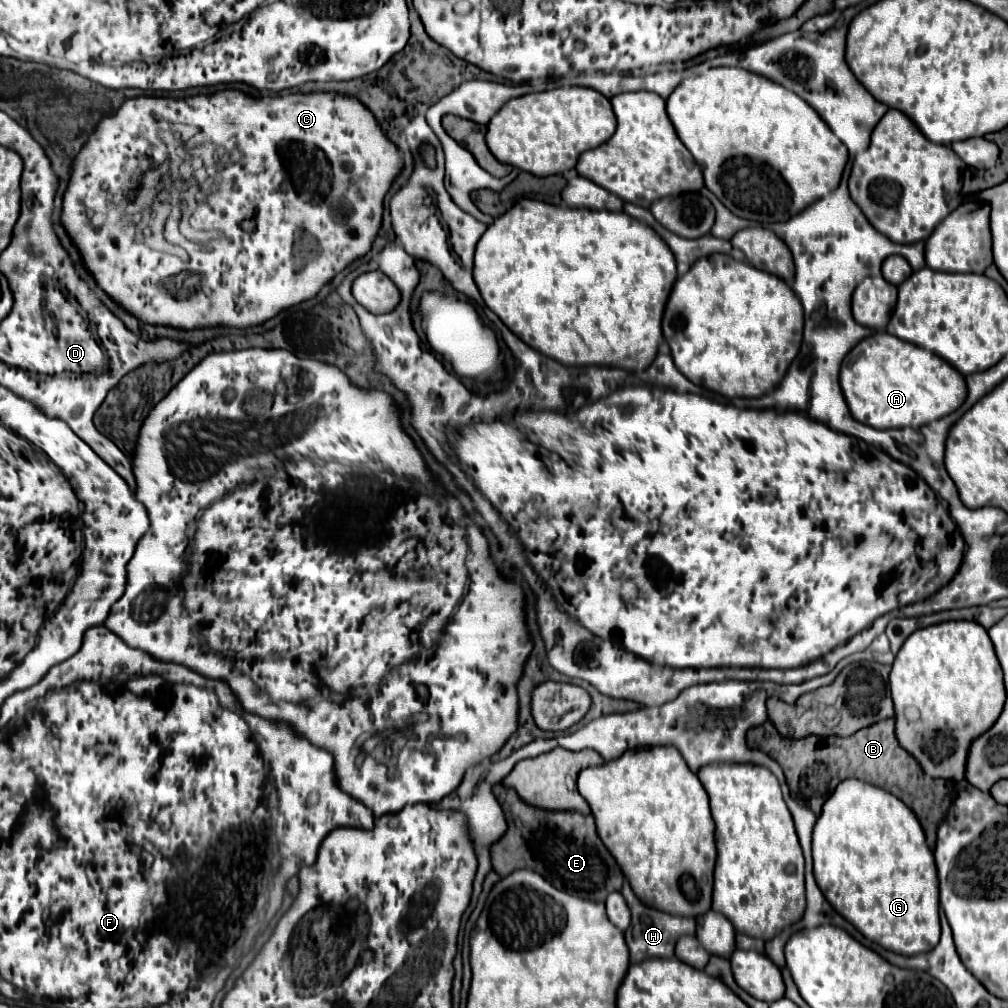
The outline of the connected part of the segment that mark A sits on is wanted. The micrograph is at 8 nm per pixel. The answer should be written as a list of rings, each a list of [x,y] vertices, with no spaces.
[[[888,333],[862,339],[844,359],[840,385],[856,421],[876,429],[920,429],[954,413],[966,399],[964,375],[936,353],[900,341]]]

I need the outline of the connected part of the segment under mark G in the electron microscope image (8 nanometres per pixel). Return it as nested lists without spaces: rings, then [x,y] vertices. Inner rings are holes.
[[[842,781],[824,803],[822,815],[816,821],[812,857],[814,877],[820,891],[866,939],[900,955],[918,955],[934,949],[940,939],[938,875],[934,855],[926,845],[918,817],[898,797],[862,781]]]

